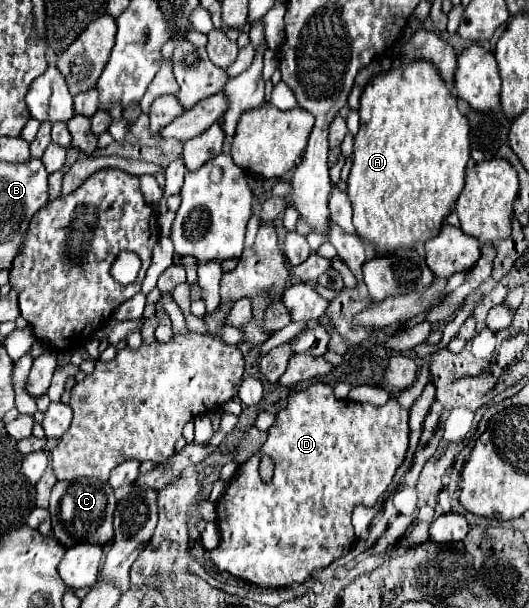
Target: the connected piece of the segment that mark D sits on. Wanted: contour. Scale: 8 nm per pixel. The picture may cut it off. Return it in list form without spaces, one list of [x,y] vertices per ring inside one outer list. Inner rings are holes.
[[[322,382],[294,392],[288,398],[288,406],[278,412],[274,426],[268,430],[268,440],[262,450],[238,466],[216,504],[220,544],[210,552],[212,562],[220,570],[264,588],[302,584],[314,570],[326,568],[336,558],[350,552],[356,542],[354,528],[350,526],[354,506],[376,504],[378,496],[386,492],[394,472],[402,464],[406,448],[408,410],[400,408],[394,398],[390,398],[384,406],[338,400],[334,390]],[[262,456],[274,460],[274,478],[270,482],[264,482],[258,474]]]

